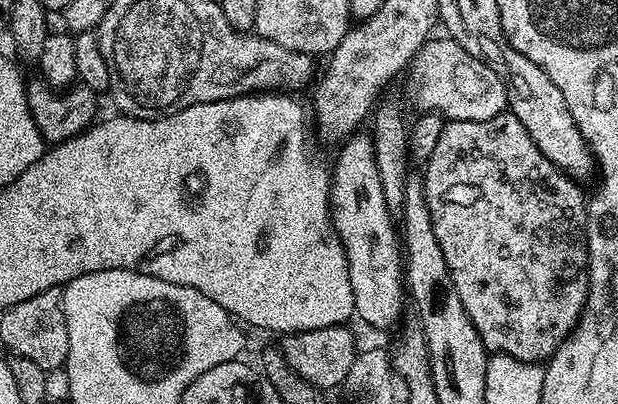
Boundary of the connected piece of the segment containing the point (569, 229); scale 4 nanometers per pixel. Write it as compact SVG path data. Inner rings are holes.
M505 112L494 116L490 120L451 120L445 121L442 128L442 136L438 136L438 145L434 148L434 156L430 156L430 160L426 163L422 170L424 179L424 191L426 192L426 204L430 208L430 220L434 224L434 236L438 236L438 244L442 248L442 256L446 260L446 264L450 268L450 276L454 288L458 292L458 300L462 300L462 308L466 308L466 316L470 316L470 320L474 324L474 328L478 332L478 336L482 340L485 350L492 354L508 354L512 358L517 358L523 362L543 363L551 358L552 353L557 350L567 338L572 337L572 331L580 322L580 316L584 312L584 305L588 299L588 241L584 235L586 228L586 216L588 215L588 207L586 205L586 194L582 191L581 183L575 182L568 175L560 173L559 168L554 164L550 164L550 160L546 160L546 156L542 156L542 152L538 152L538 144L534 144L534 140L530 140L530 132L526 132L526 128L522 128L522 120L515 118L510 112Z

